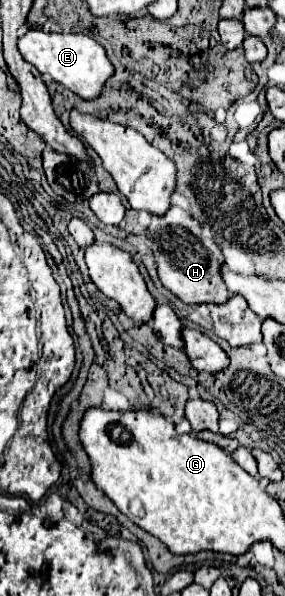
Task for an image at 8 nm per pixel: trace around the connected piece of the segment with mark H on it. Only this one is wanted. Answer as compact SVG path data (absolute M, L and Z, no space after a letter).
M171 206L161 216L151 216L147 238L155 240L155 262L161 284L187 304L217 304L229 298L229 292L219 276L223 254L211 238L201 236L201 226L185 210Z

